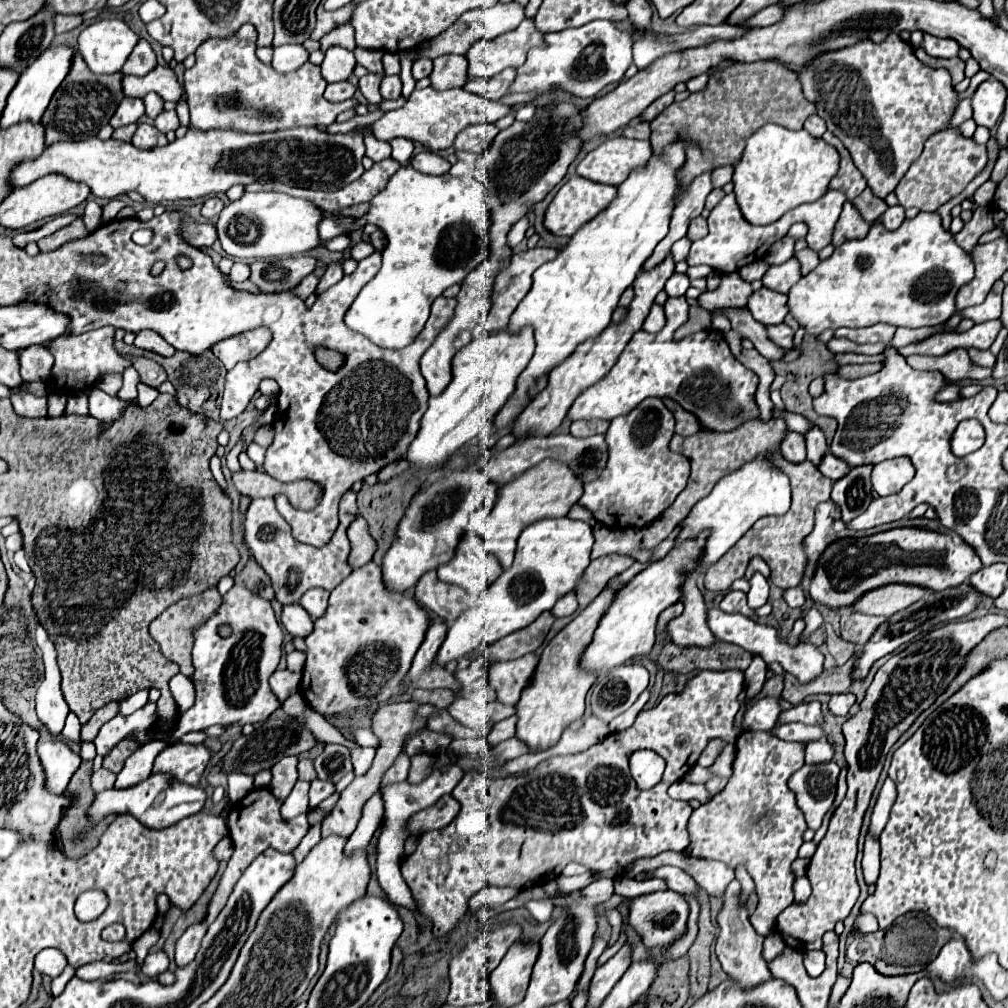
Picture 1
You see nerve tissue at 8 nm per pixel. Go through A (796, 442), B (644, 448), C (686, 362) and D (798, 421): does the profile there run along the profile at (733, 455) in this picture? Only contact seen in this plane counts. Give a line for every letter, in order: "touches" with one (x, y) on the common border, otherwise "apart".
A: touches (781, 440)
B: touches (678, 494)
C: touches (729, 431)
D: touches (784, 421)

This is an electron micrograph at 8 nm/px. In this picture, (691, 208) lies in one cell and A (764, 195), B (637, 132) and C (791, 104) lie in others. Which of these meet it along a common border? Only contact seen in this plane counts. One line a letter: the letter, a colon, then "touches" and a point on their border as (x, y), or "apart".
A: apart
B: apart
C: touches (696, 176)

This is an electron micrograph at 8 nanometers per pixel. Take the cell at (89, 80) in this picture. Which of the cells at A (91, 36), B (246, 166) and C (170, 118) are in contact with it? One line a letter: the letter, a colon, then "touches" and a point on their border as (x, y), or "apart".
A: touches (91, 69)
B: touches (71, 140)
C: apart

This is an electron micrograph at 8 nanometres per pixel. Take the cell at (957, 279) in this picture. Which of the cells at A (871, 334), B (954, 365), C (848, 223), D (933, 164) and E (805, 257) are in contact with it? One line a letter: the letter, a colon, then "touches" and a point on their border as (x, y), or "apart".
A: touches (866, 326)
B: apart
C: touches (855, 239)
D: touches (928, 211)
E: touches (811, 271)

